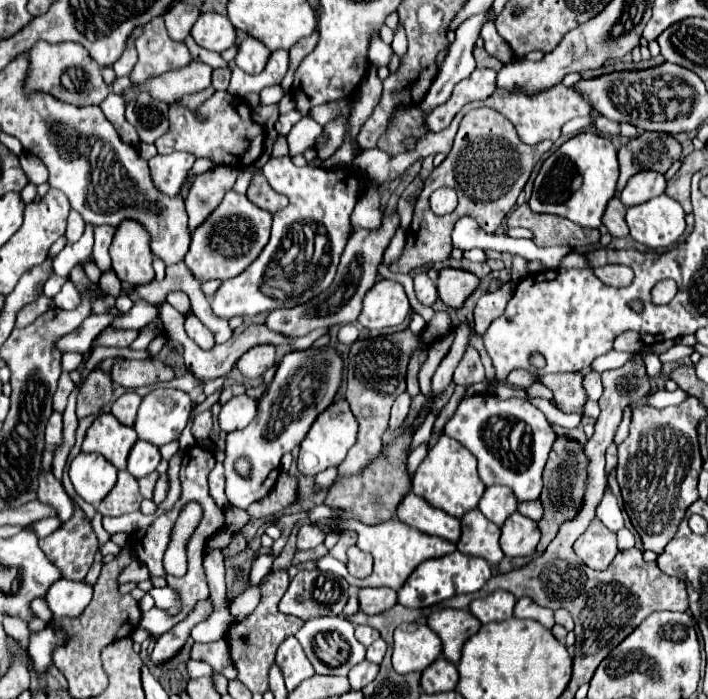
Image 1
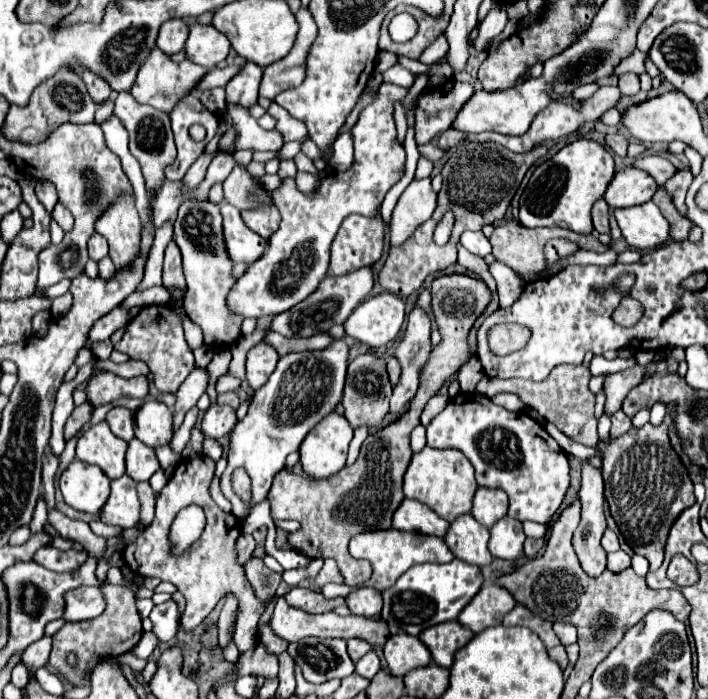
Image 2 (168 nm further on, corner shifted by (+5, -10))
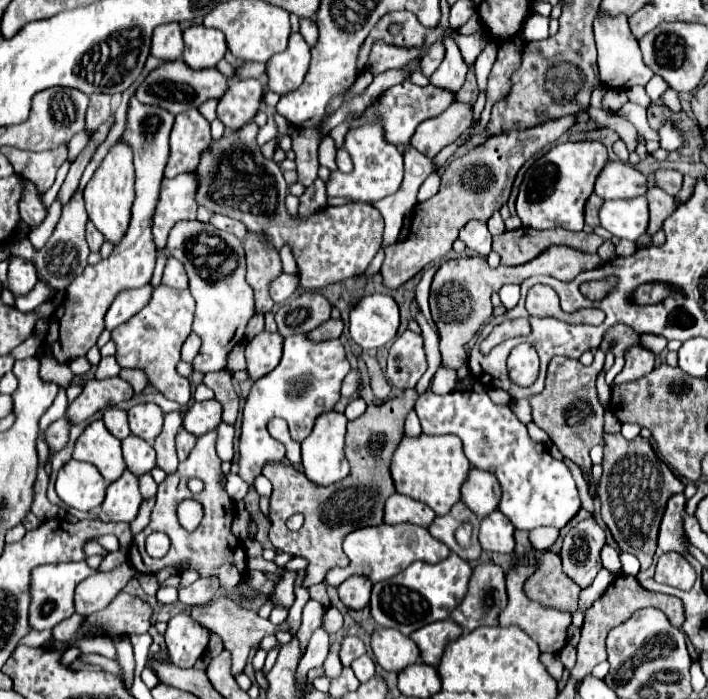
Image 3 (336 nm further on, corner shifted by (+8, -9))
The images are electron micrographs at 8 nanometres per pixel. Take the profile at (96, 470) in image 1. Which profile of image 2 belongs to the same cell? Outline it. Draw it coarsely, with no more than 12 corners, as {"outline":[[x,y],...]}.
{"outline":[[74,460],[60,490],[74,510],[98,514],[110,478],[98,466]]}

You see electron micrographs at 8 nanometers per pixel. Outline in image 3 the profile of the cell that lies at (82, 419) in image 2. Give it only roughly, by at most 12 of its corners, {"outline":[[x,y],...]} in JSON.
{"outline":[[57,419],[45,431],[51,451],[61,451],[69,437],[69,421]]}

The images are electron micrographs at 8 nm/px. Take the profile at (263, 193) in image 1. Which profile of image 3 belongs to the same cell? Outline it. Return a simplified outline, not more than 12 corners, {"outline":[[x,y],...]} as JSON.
{"outline":[[247,233],[247,283],[255,291],[257,313],[273,309],[269,283],[281,259],[255,233]]}

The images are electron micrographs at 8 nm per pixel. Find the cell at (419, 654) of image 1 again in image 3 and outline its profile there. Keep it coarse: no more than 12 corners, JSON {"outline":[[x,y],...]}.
{"outline":[[375,629],[371,649],[385,671],[419,659],[419,647],[397,629]]}

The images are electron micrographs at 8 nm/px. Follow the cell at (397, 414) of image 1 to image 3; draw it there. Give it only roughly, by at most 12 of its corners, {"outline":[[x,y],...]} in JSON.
{"outline":[[405,331],[389,349],[387,379],[413,389],[427,371],[423,337]]}

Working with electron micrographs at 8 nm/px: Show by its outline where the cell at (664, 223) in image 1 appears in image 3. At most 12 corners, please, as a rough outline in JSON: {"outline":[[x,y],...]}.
{"outline":[[647,199],[605,201],[601,227],[637,241],[649,223]]}

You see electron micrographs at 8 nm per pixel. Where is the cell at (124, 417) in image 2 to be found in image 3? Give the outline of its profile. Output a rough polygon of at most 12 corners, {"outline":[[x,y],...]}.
{"outline":[[115,407],[103,413],[103,423],[117,439],[129,431],[127,413]]}

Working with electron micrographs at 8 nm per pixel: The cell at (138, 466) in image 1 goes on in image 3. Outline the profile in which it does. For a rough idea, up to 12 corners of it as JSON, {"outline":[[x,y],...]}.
{"outline":[[129,435],[123,459],[131,473],[155,467],[155,449],[145,439]]}

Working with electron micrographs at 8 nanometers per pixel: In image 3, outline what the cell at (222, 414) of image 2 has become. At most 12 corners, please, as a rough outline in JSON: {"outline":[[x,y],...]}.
{"outline":[[215,399],[193,403],[183,413],[183,429],[197,437],[221,423]]}

